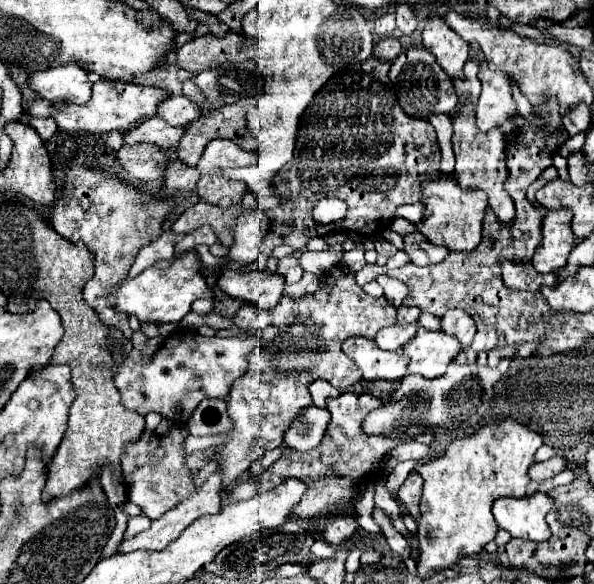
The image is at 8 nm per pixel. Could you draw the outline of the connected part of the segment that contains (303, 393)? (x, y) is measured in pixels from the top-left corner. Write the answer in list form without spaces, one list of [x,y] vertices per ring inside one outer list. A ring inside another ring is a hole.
[[[332,271],[332,273],[324,275],[324,285],[320,287],[320,291],[316,291],[312,295],[304,295],[302,299],[292,299],[292,297],[284,295],[280,299],[280,303],[270,311],[256,309],[254,305],[242,305],[234,315],[234,323],[240,329],[260,329],[262,345],[256,347],[248,355],[248,371],[240,379],[234,381],[232,391],[230,391],[228,415],[234,421],[234,429],[226,435],[228,441],[216,451],[224,489],[234,479],[238,479],[238,475],[242,475],[256,459],[262,459],[266,451],[276,449],[284,443],[284,433],[288,431],[294,417],[302,409],[312,405],[308,387],[314,379],[326,379],[330,385],[334,385],[336,389],[342,389],[342,391],[346,391],[350,385],[354,385],[362,379],[356,365],[352,365],[352,359],[344,355],[342,341],[356,336],[374,339],[380,329],[396,323],[396,307],[386,297],[366,295],[356,285],[352,271],[344,273],[344,275],[334,275],[334,271]]]

